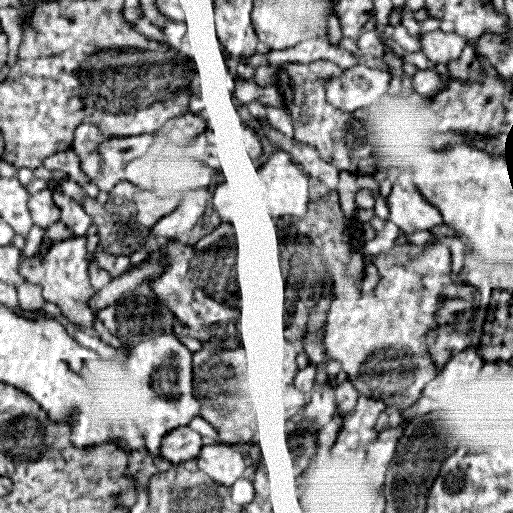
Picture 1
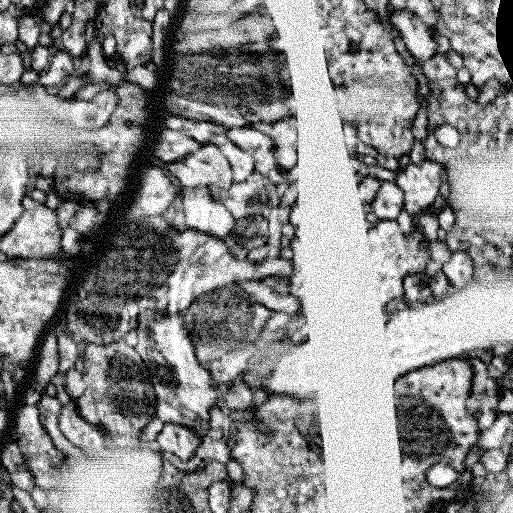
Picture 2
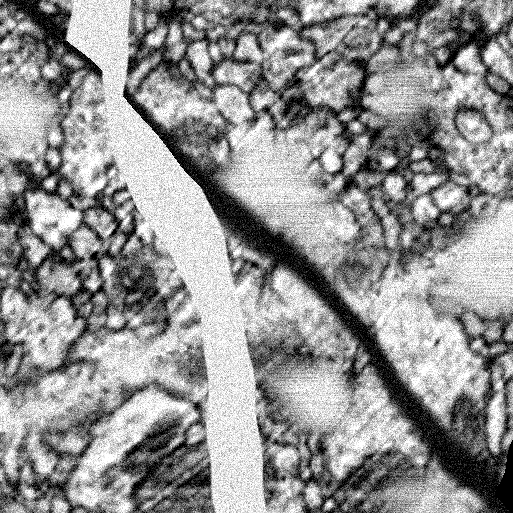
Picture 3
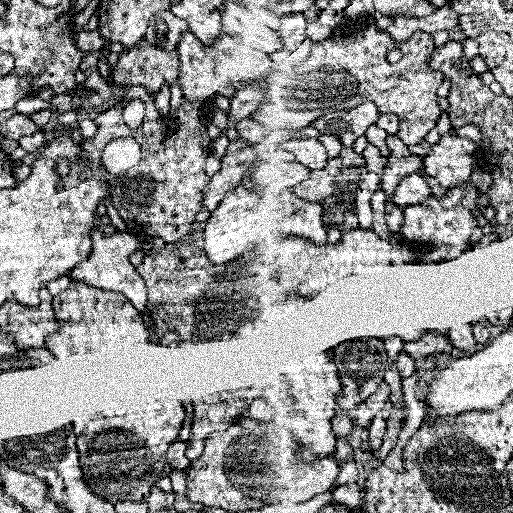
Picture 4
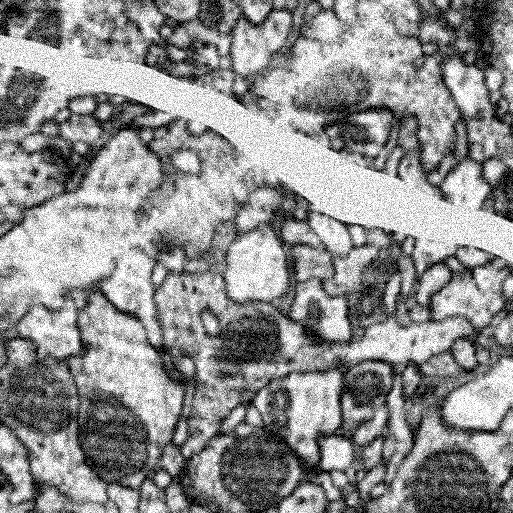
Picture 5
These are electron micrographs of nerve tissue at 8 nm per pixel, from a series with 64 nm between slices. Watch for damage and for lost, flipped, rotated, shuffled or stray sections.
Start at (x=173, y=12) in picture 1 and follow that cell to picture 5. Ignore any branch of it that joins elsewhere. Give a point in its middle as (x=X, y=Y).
(x=325, y=26)

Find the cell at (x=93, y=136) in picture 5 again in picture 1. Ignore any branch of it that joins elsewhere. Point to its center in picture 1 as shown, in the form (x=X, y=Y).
(x=437, y=46)

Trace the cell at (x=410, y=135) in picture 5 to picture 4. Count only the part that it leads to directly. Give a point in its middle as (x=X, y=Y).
(x=386, y=122)

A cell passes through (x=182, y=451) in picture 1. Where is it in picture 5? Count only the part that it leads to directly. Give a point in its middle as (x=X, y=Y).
(x=308, y=500)

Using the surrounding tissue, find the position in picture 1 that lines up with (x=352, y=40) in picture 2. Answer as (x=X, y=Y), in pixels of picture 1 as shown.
(x=49, y=50)

